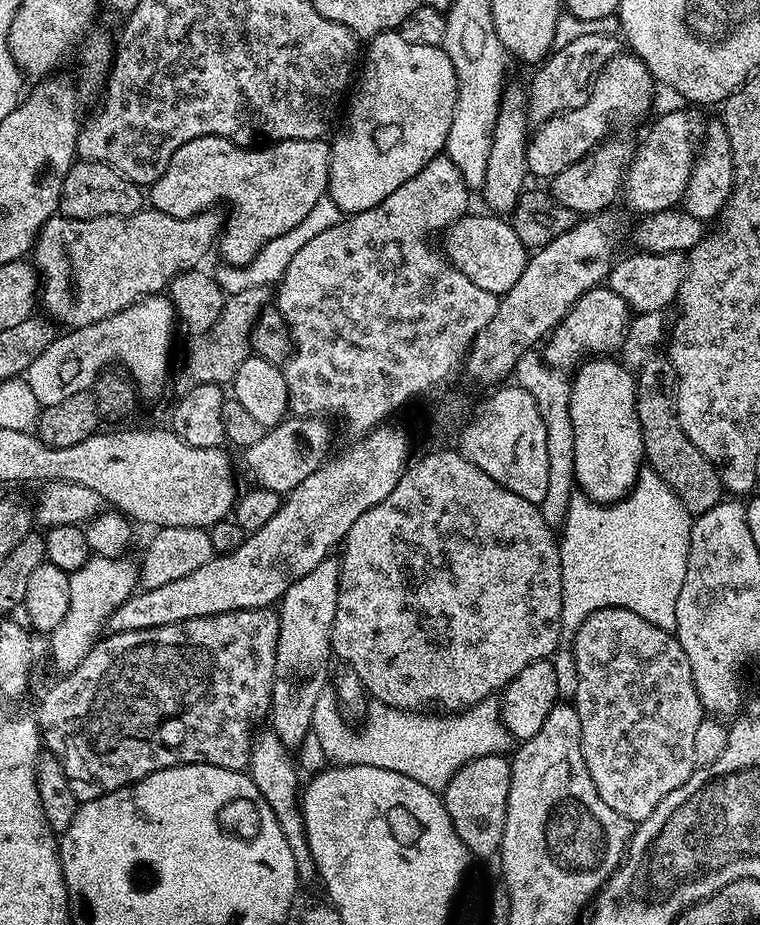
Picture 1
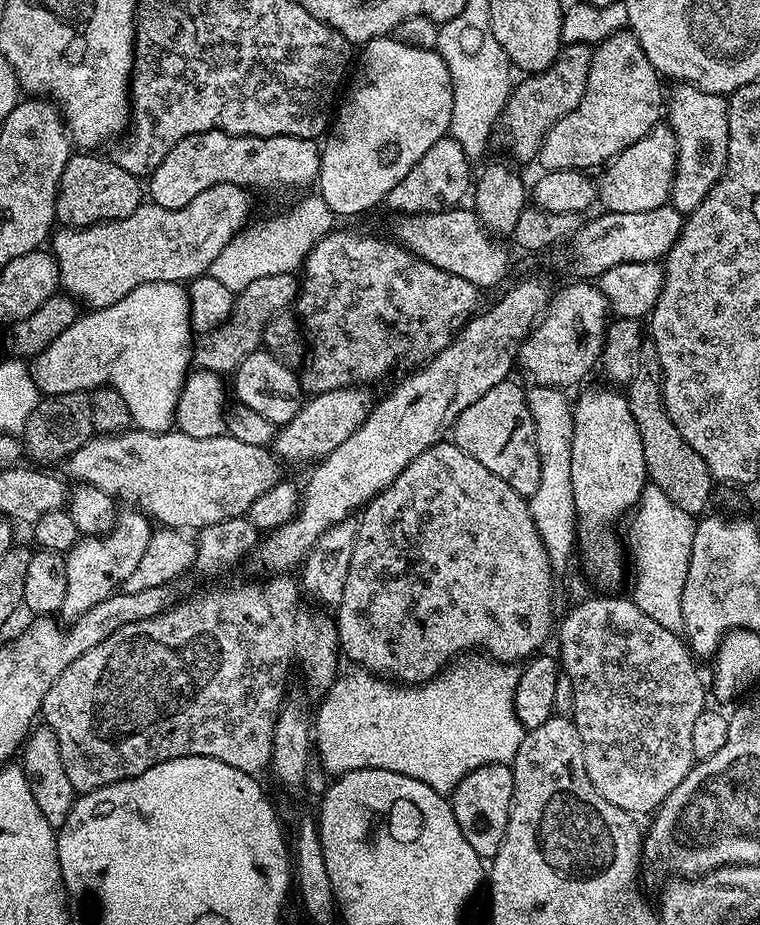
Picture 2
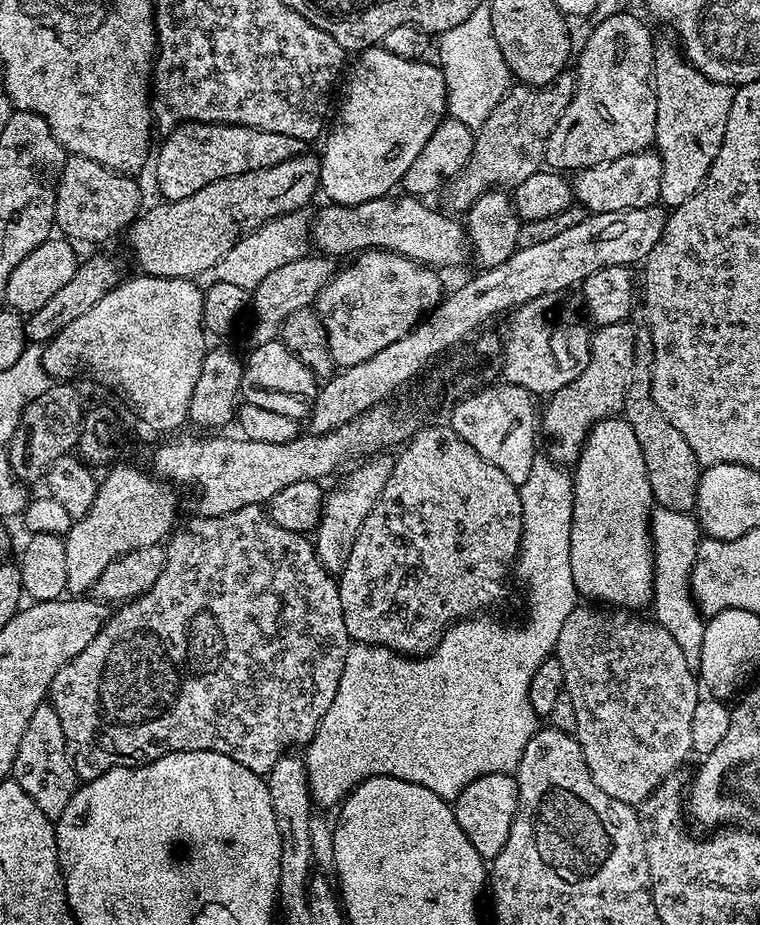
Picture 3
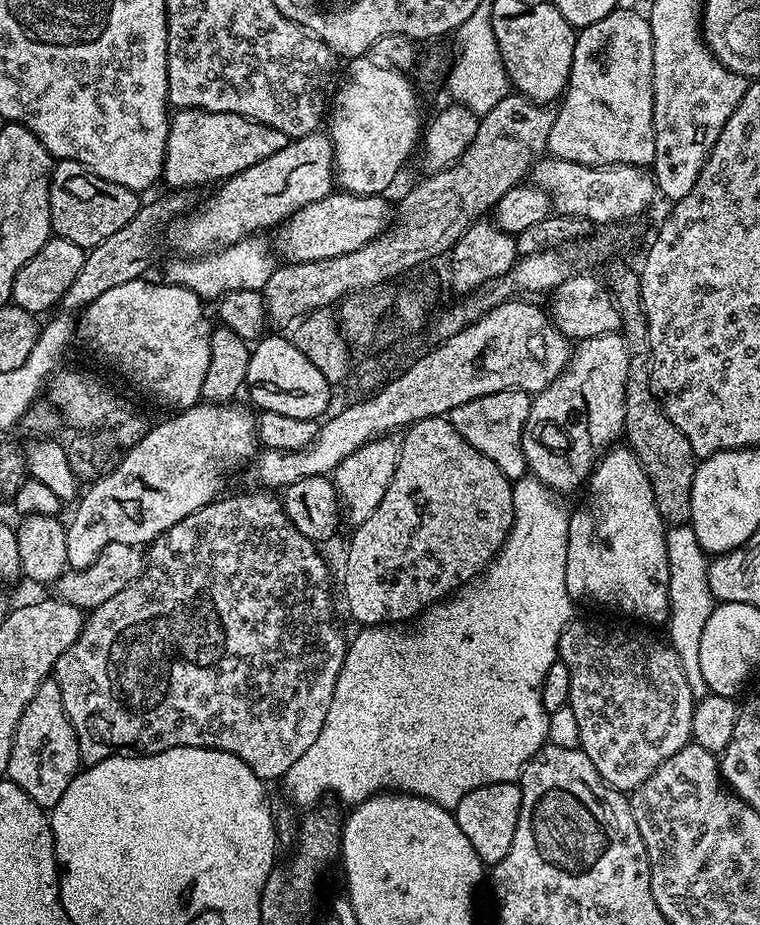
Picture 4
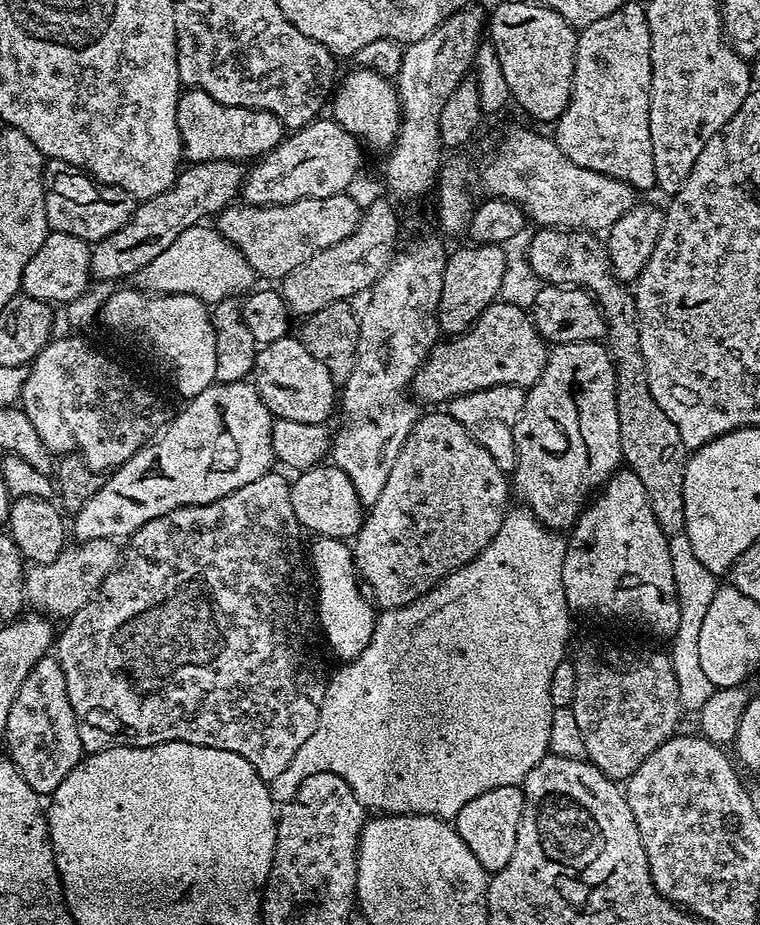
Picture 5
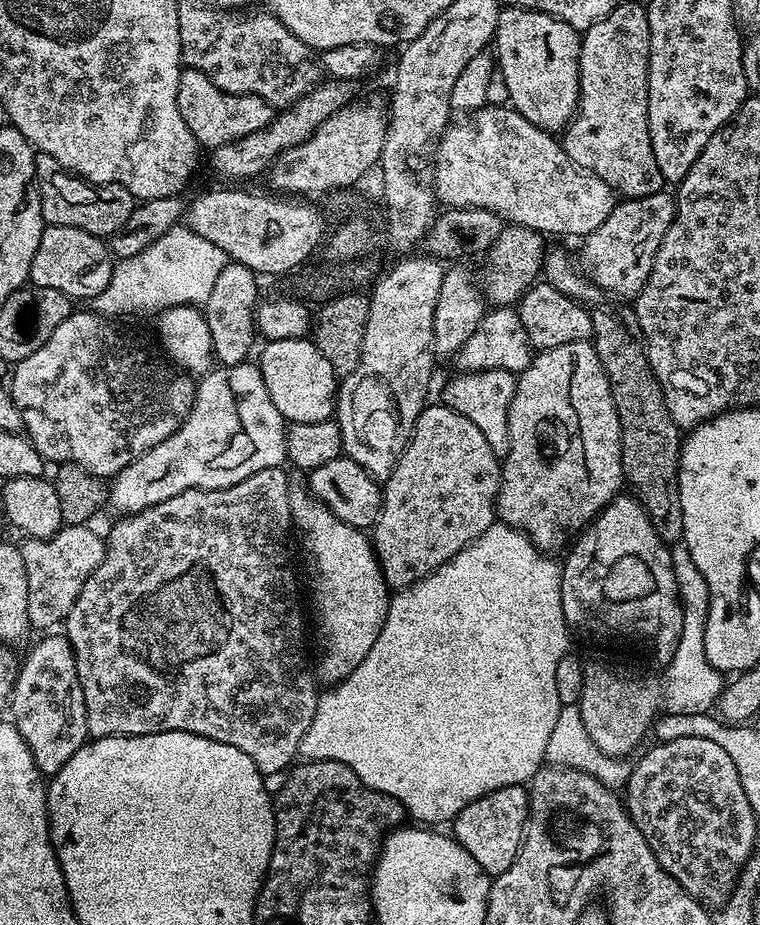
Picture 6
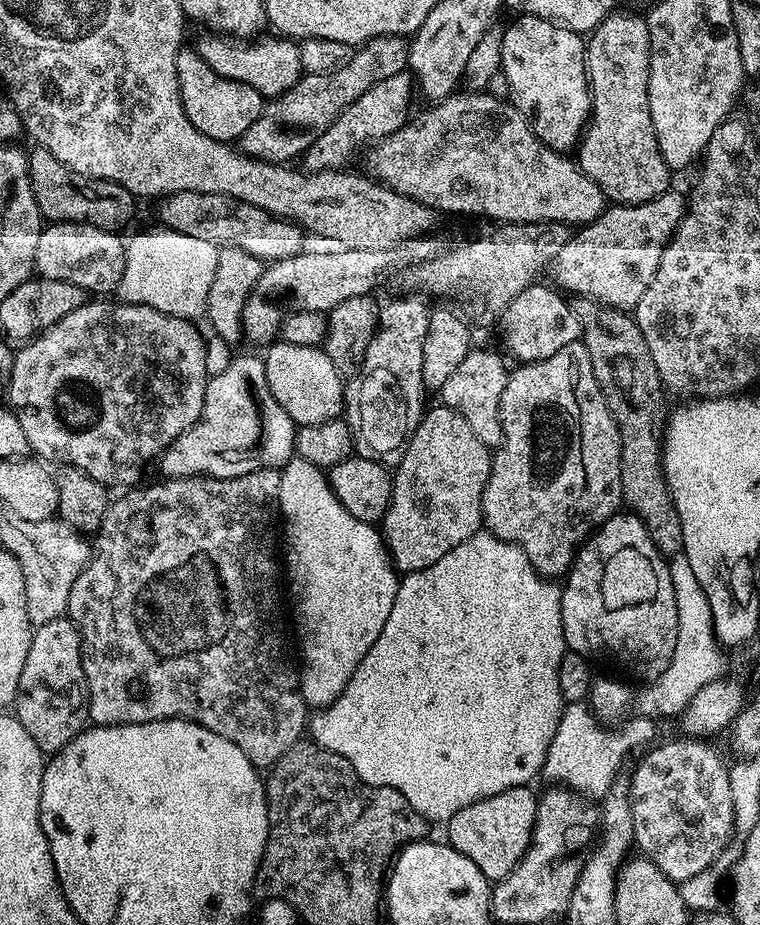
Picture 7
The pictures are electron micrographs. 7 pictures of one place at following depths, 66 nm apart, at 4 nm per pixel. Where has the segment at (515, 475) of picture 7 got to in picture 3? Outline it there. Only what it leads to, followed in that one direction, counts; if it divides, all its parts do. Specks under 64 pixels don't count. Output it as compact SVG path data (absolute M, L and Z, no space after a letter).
M631 323L623 324L602 324L592 332L592 345L590 346L590 362L586 370L570 386L562 390L553 392L547 397L545 406L542 408L542 420L548 424L556 424L556 441L549 446L547 455L555 460L561 466L575 465L580 459L580 452L584 449L584 441L588 439L595 424L600 420L606 420L615 417L624 411L624 399L628 383L632 380L632 362L636 358L636 334L637 329L631 328Z

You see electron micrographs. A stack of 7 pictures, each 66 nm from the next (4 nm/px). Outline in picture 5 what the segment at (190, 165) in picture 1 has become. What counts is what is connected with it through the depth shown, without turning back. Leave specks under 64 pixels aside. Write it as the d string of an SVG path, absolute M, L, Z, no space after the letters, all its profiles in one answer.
M188 88L181 91L178 98L178 134L184 143L185 157L191 163L202 164L215 160L248 162L278 147L286 135L286 129L272 112L261 108L226 106L210 98L210 94L201 88Z

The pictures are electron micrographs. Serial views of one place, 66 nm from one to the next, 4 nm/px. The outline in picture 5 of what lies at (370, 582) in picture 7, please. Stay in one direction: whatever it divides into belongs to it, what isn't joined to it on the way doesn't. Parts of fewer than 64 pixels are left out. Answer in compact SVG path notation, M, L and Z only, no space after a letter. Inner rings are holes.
M320 538L310 548L310 568L314 573L314 599L318 605L318 624L340 662L353 660L374 634L377 609L366 595L356 571L354 552L345 541ZM348 547L348 548L347 548ZM365 596L365 597L364 597Z

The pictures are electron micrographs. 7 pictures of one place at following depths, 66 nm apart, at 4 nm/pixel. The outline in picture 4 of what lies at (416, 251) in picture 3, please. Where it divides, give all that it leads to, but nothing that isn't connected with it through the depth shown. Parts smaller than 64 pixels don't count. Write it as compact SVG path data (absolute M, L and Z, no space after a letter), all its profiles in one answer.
M334 190L318 202L302 206L289 220L283 222L279 229L280 240L284 243L283 259L289 264L314 262L326 258L338 258L366 246L378 238L390 227L388 219L394 216L394 208L384 201L383 195L356 196L352 192Z

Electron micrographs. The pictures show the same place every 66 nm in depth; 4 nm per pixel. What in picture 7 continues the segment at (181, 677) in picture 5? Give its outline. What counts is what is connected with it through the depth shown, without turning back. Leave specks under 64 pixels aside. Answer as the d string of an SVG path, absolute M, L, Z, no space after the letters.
M259 468L238 478L216 480L212 476L181 476L170 478L153 488L141 487L129 491L121 500L113 499L104 521L95 533L94 547L88 565L78 574L68 599L67 619L80 631L80 657L84 681L88 687L88 718L93 725L149 724L155 720L189 720L201 724L214 734L222 734L226 742L234 742L257 770L271 769L295 744L301 743L310 709L304 703L300 690L300 668L292 657L294 644L288 641L290 624L284 621L284 608L280 605L282 564L276 561L278 544L278 486L280 473L275 468Z

